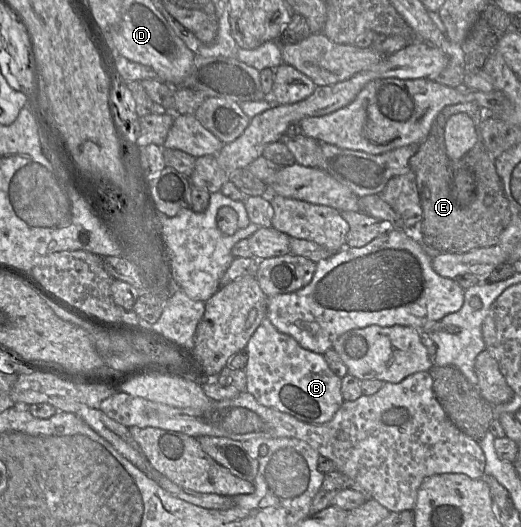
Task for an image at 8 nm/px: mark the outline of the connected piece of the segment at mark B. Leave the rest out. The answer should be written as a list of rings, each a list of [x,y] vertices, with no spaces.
[[[267,317],[249,339],[246,351],[246,391],[259,404],[320,425],[330,421],[344,402],[342,379],[330,369],[324,355],[303,348],[293,337],[278,331]]]

